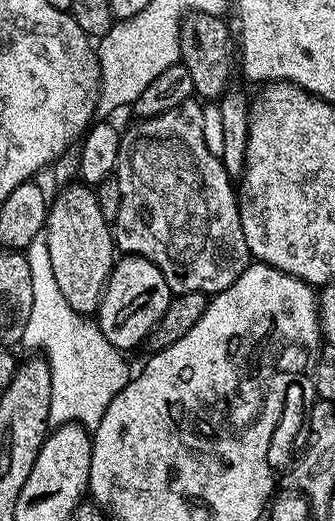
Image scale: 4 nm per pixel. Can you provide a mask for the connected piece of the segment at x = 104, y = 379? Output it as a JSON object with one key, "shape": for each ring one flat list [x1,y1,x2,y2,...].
{"shape":[[46,231,39,232,37,238,33,238,33,242,29,242,25,255,29,262,29,274,33,281,33,306,29,310,29,322,25,322,25,334,21,344,22,347,31,348,27,350,38,350,42,353,51,371,51,393,49,394,49,418,51,419,51,424,55,426,60,424,82,424,84,428,94,430,101,422,101,418,105,418,105,410,109,410,109,402,113,402,113,398,117,398,117,394,121,394,121,390,125,390,125,386,132,378,133,368,127,365,127,360,123,357,126,355,120,349,113,347,109,342,109,338,105,338,105,334,101,334,98,323,90,315,73,310,73,306,69,306,69,302,65,302,65,294,61,294,61,289,57,286,57,278,53,275,53,262,49,258,49,242,47,241]]}

